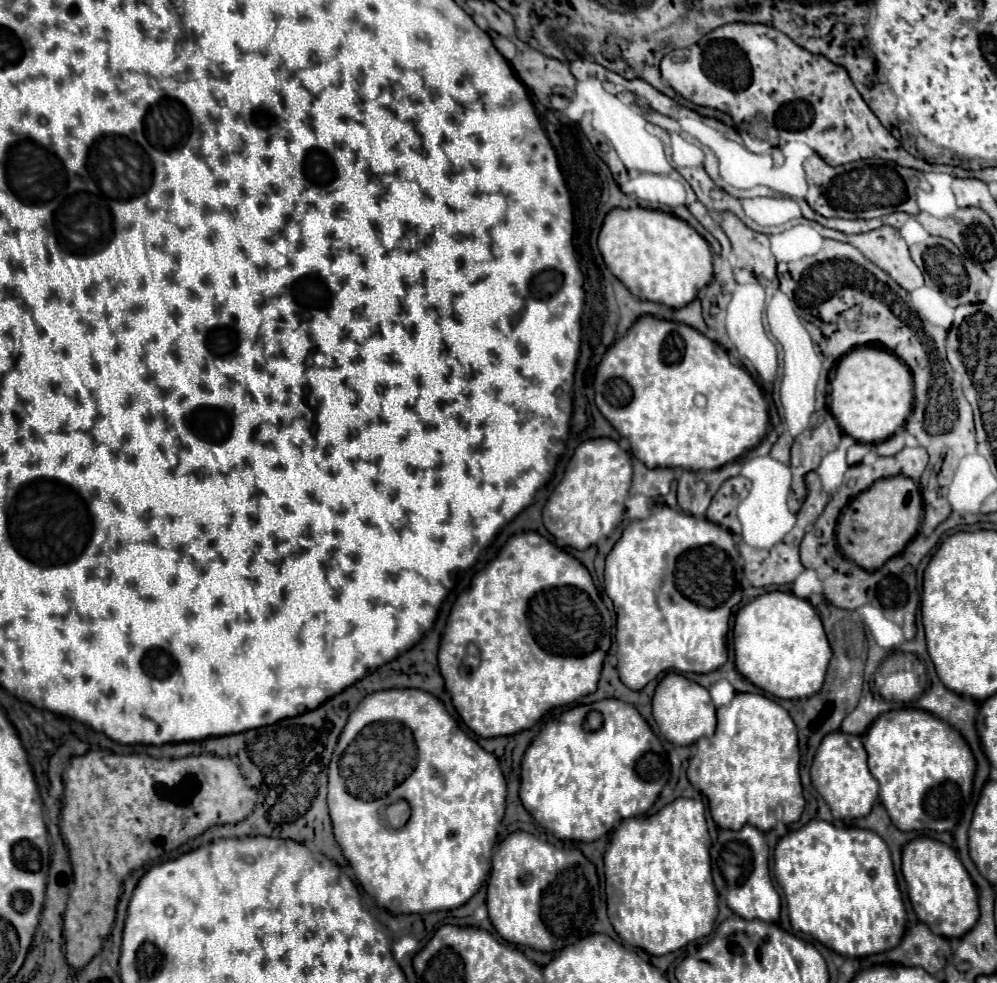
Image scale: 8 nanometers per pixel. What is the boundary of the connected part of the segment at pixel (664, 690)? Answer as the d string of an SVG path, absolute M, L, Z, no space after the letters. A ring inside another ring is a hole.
M670 673L660 681L652 699L652 713L662 735L674 745L692 745L700 737L712 737L716 731L716 707L708 689L676 673Z

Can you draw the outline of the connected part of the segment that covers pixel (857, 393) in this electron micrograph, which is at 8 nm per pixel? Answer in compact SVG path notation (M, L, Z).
M856 347L838 361L830 381L830 395L830 411L846 435L858 443L882 443L906 423L908 413L912 411L912 373L886 349Z

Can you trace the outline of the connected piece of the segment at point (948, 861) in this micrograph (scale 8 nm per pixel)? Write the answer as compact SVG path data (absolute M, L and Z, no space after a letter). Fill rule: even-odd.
M918 837L918 839L910 841L908 845L904 845L904 851L902 851L902 873L904 873L904 879L906 879L906 887L908 887L908 897L912 901L912 907L916 911L918 919L922 923L926 923L932 933L948 937L948 939L962 937L978 921L980 911L978 911L978 893L976 893L974 881L970 879L968 871L960 863L956 851L952 847L948 847L946 843L930 839L930 837Z

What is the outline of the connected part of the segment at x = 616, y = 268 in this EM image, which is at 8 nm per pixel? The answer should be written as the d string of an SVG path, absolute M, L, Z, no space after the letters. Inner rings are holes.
M642 207L612 209L598 235L598 249L612 275L618 277L632 295L672 309L694 301L698 291L714 277L708 241L686 221L664 211Z

